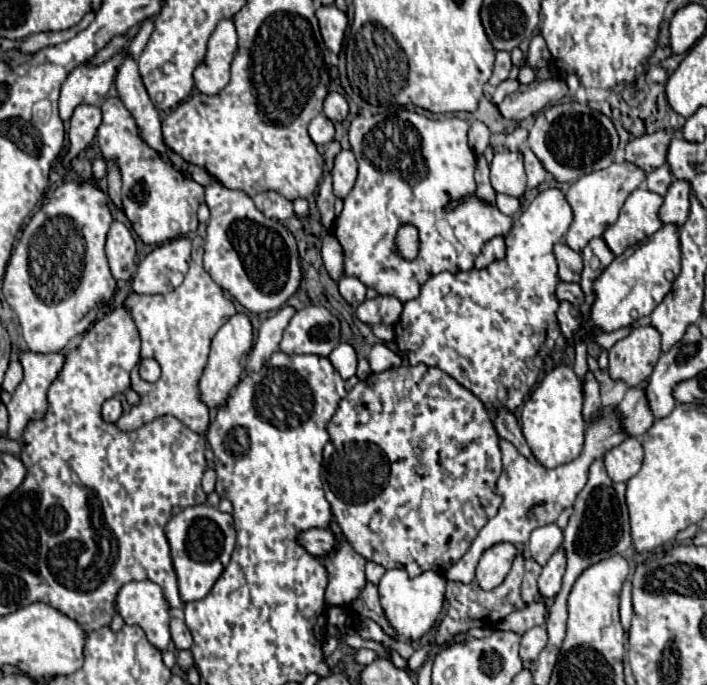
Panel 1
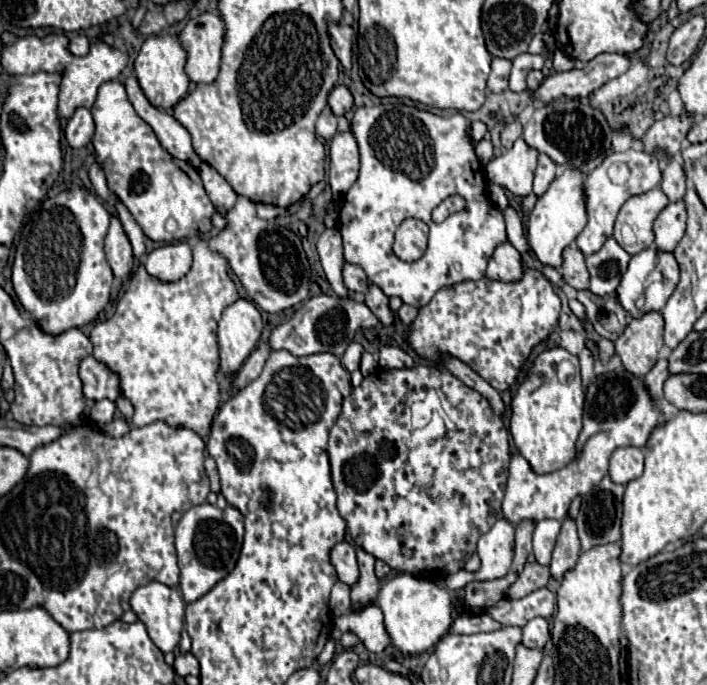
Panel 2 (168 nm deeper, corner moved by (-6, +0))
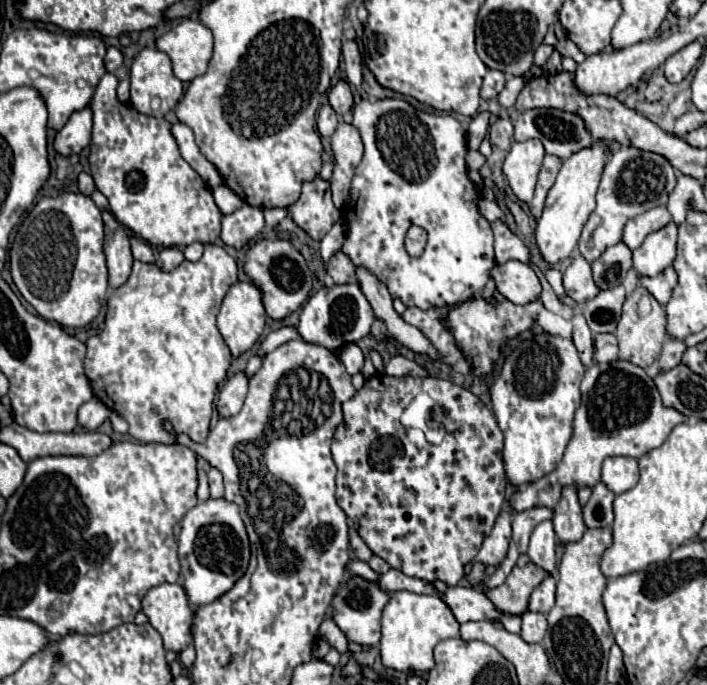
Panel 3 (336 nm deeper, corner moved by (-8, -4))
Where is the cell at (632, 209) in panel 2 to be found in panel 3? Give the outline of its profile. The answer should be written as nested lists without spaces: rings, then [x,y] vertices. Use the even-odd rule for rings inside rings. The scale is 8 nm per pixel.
[[[667,207],[649,209],[649,211],[645,211],[645,213],[627,221],[625,231],[623,231],[623,243],[629,249],[637,249],[649,233],[655,233],[655,231],[663,229],[669,221],[671,221],[671,217],[669,217]]]

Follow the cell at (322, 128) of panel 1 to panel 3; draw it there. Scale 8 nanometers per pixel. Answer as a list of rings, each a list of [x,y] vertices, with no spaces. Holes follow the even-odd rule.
[[[323,99],[321,107],[319,107],[319,117],[317,117],[317,129],[319,129],[319,133],[321,133],[323,137],[331,137],[333,131],[337,129],[337,125],[339,125],[337,113],[333,113],[331,105]]]

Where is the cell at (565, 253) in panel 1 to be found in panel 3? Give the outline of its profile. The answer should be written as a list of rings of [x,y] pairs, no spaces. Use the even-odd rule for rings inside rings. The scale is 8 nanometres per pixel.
[[[581,255],[575,257],[573,263],[565,269],[565,273],[563,273],[563,287],[565,287],[567,295],[575,303],[585,303],[585,301],[593,299],[601,291],[595,285],[595,281],[593,281],[591,265]]]

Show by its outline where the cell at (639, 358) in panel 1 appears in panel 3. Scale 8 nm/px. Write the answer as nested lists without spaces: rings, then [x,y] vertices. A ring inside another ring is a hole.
[[[637,285],[623,303],[623,315],[615,331],[615,337],[619,341],[619,359],[631,361],[641,367],[649,367],[659,357],[663,341],[667,337],[665,323],[665,309],[655,301],[655,297],[647,289]]]

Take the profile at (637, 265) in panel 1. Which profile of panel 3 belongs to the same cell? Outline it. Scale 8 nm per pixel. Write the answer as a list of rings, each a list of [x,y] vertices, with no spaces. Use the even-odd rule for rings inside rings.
[[[667,267],[657,277],[651,277],[651,279],[647,277],[645,281],[641,281],[641,285],[649,289],[649,293],[659,301],[659,305],[665,305],[677,285],[677,273],[673,267]]]

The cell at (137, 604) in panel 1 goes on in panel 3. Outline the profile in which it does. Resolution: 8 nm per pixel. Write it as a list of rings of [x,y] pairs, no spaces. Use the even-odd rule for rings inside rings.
[[[163,583],[149,589],[143,599],[143,613],[161,633],[167,651],[181,653],[193,643],[193,609],[179,583]]]

